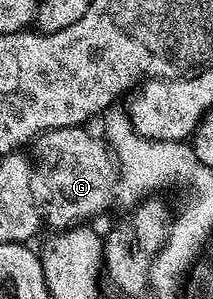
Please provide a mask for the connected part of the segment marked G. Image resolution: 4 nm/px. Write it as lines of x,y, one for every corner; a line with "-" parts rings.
88,128
52,129
43,133
32,142
32,156
35,158
33,170
32,191
37,208
46,226
50,225
53,231
72,229
73,226
92,222
92,217
97,217
109,204
114,204
117,196
117,158
113,150
100,136
92,137

